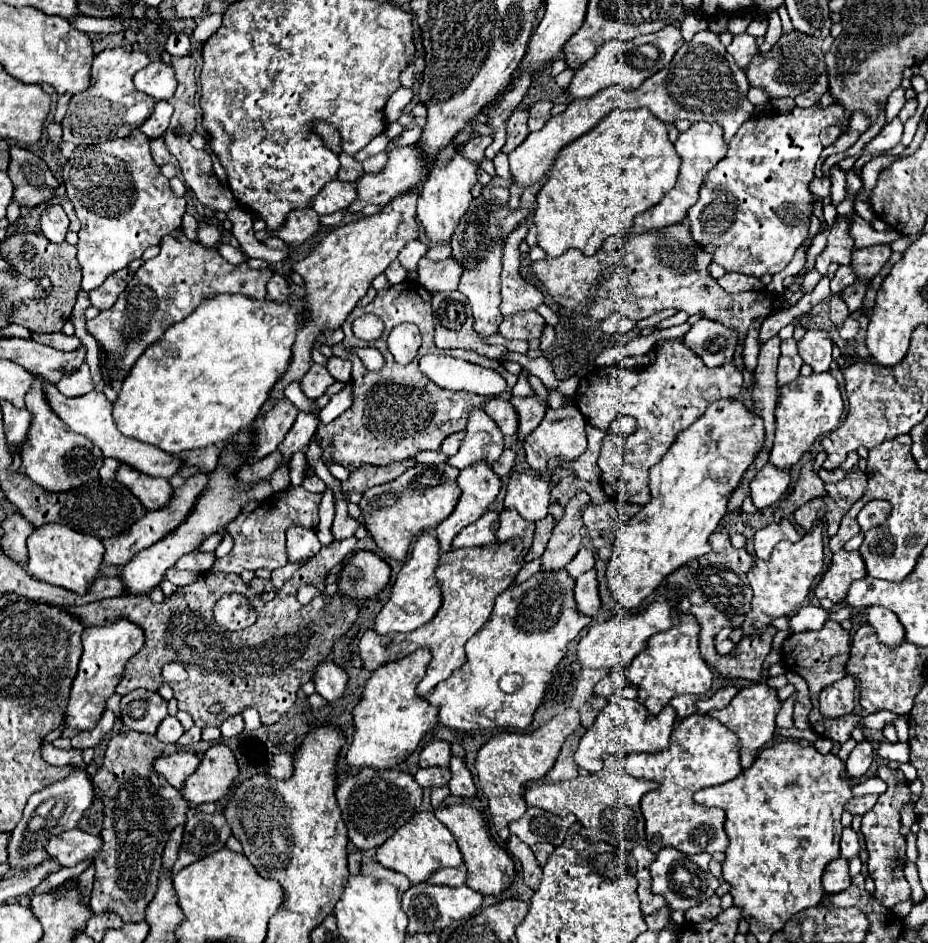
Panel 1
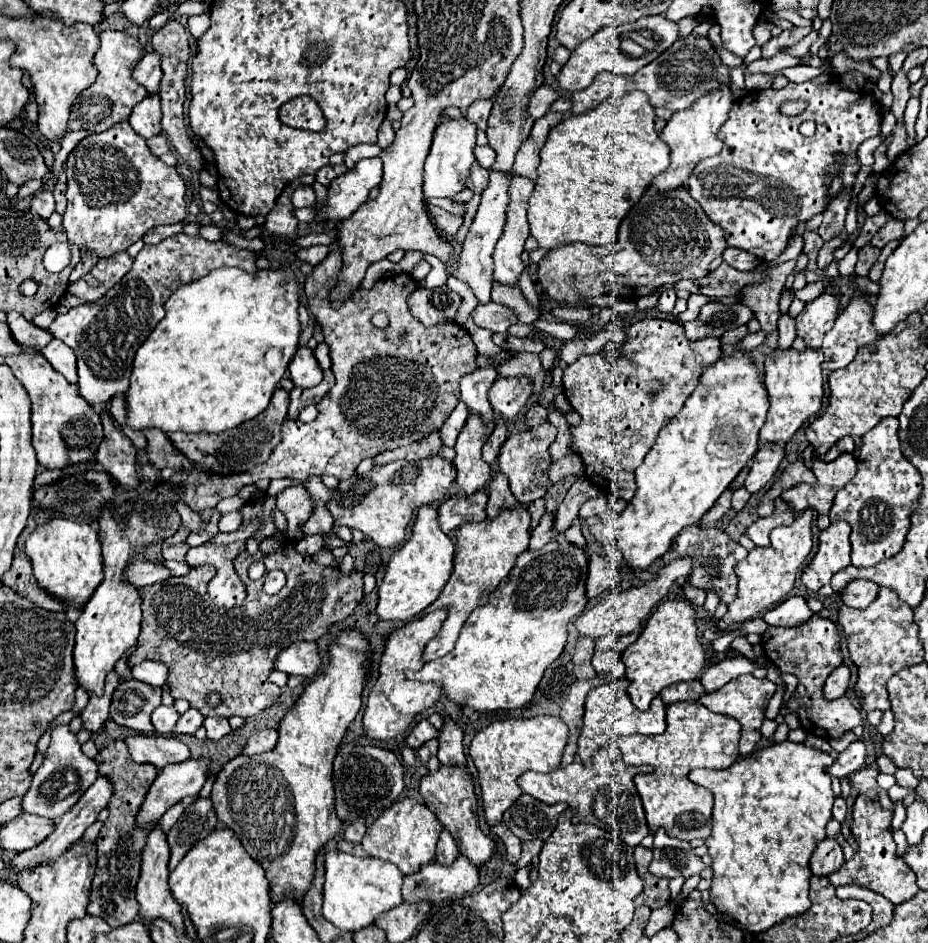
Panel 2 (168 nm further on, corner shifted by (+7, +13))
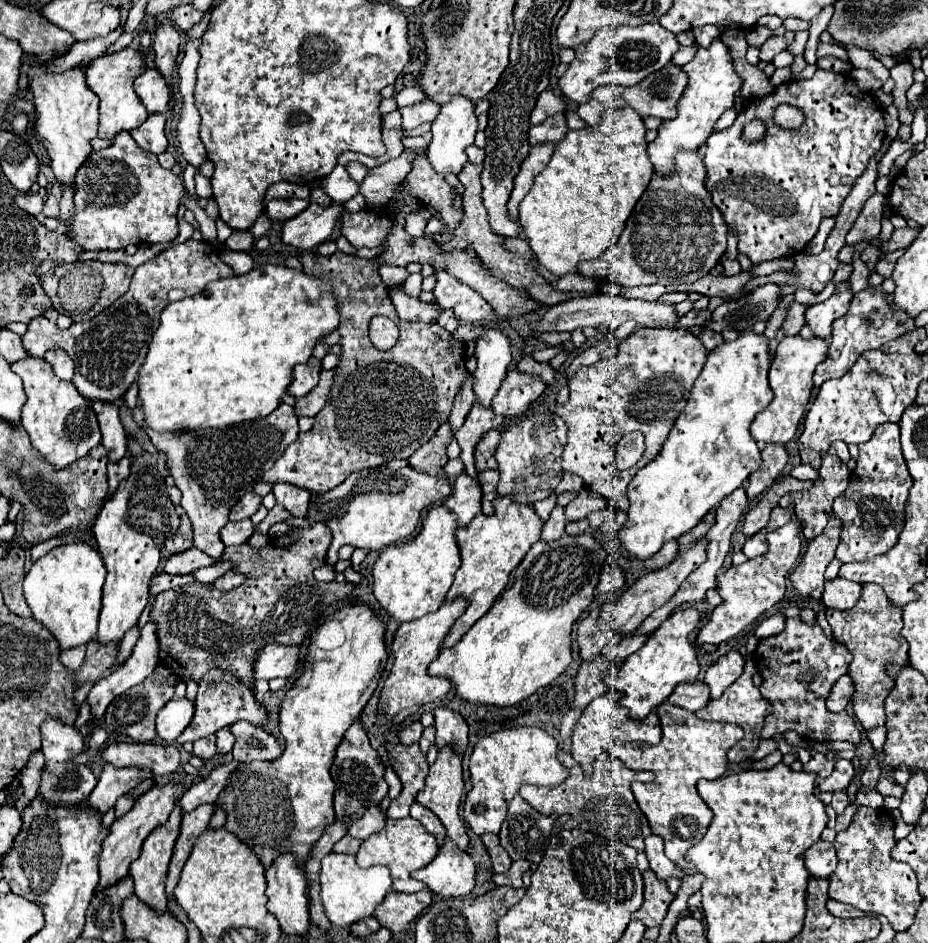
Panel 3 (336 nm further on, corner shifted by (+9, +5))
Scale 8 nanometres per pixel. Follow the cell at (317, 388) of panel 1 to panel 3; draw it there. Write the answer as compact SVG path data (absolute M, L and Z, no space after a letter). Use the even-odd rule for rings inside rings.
M312 357L308 363L300 363L294 367L294 381L288 387L288 393L296 399L308 395L316 385L318 385L318 377L322 371L322 363L320 359Z

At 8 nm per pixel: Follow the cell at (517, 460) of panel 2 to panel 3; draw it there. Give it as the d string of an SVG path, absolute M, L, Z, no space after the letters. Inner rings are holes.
M552 413L528 415L520 423L504 429L500 433L500 443L496 449L498 461L498 495L510 495L518 503L536 503L546 499L562 481L562 451L568 443L566 423Z

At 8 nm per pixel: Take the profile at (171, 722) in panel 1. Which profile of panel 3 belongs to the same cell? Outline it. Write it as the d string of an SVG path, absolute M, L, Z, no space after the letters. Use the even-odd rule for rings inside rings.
M182 697L172 699L164 709L160 709L156 717L156 733L162 741L176 741L178 735L190 725L194 713L194 701Z

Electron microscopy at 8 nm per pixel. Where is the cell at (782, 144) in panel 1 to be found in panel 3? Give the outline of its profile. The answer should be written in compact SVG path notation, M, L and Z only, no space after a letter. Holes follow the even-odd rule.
M818 69L812 79L790 79L788 83L776 87L770 95L750 101L738 113L730 129L708 137L704 155L708 169L706 189L722 211L726 223L738 231L738 251L748 255L754 265L780 257L792 257L806 249L824 217L836 217L848 189L852 189L854 181L864 173L870 157L882 147L884 137L884 113L874 95L860 91L848 75ZM782 103L806 111L806 123L800 129L782 129L774 123L774 111ZM752 119L762 119L768 125L768 133L760 143L746 143L742 139L742 127Z

